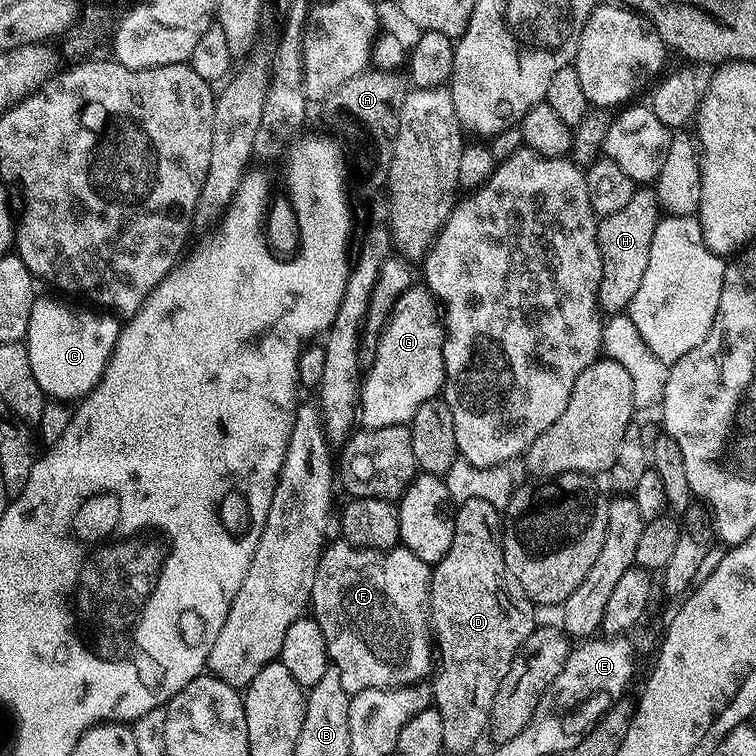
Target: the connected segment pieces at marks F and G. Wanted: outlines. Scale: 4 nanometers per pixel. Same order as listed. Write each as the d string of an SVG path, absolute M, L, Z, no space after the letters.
M336 538L336 541L329 543L324 549L324 553L320 555L320 561L318 562L318 570L314 570L314 586L312 587L312 602L310 605L310 615L313 620L318 622L318 626L322 626L322 638L326 638L326 650L328 651L328 658L331 667L338 674L338 678L342 678L342 690L346 690L350 694L353 692L361 692L362 690L370 690L371 688L397 688L403 684L413 684L421 681L424 677L427 677L434 668L434 637L432 635L432 629L430 627L430 590L432 589L432 568L426 563L422 562L422 558L414 558L414 554L410 554L410 550L403 546L397 546L394 548L387 548L385 552L382 550L374 550L373 548L356 548L354 545L349 544L347 540L343 538Z
M413 286L405 290L402 298L394 302L394 310L388 323L380 332L380 341L376 343L374 362L367 365L359 386L358 420L364 428L381 428L395 424L408 424L414 418L422 402L437 399L444 386L444 329L442 312L438 301L427 287Z

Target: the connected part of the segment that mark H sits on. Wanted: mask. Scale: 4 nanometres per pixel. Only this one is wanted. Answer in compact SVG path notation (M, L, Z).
M640 186L618 214L605 216L597 223L598 250L602 254L600 308L605 313L623 313L634 294L638 294L638 286L642 286L642 277L650 262L650 242L654 242L654 230L661 219L662 209L655 187Z

